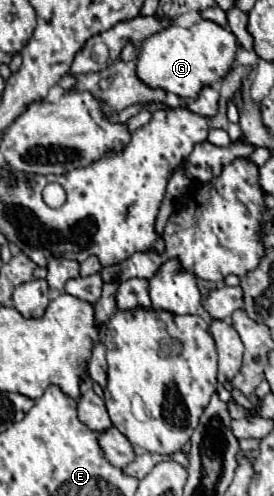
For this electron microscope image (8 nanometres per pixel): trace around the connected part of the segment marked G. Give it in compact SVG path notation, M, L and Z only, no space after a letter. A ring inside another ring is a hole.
M199 20L189 28L169 26L147 38L137 54L137 76L153 88L163 88L179 98L195 100L205 86L215 86L233 66L237 54L237 38L233 32L211 20Z

